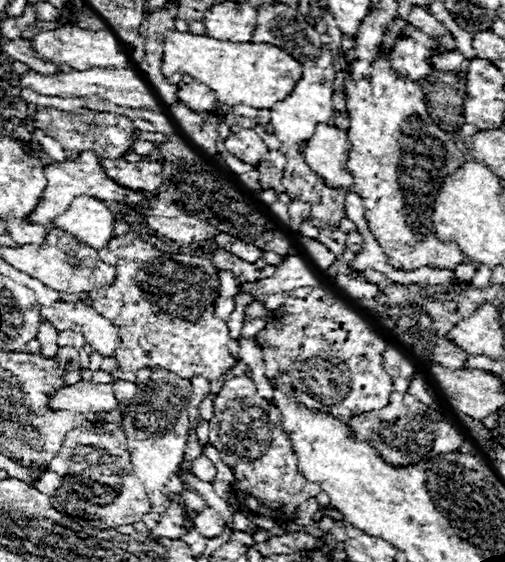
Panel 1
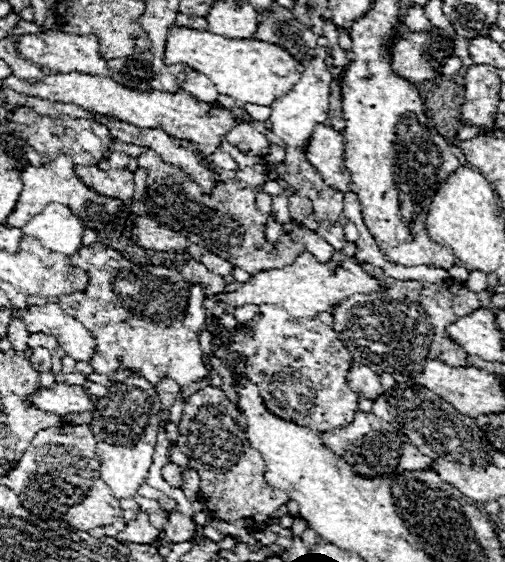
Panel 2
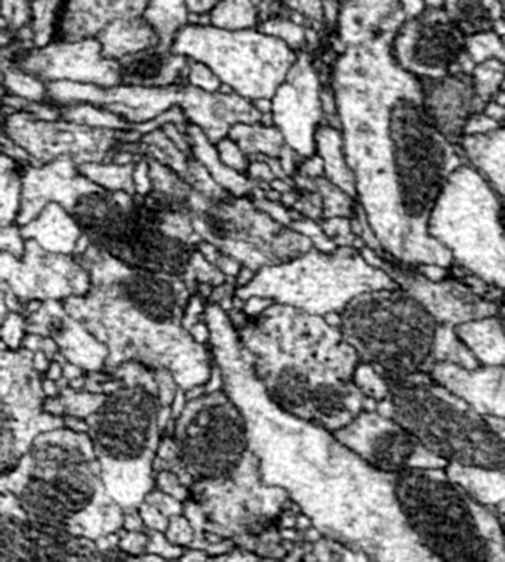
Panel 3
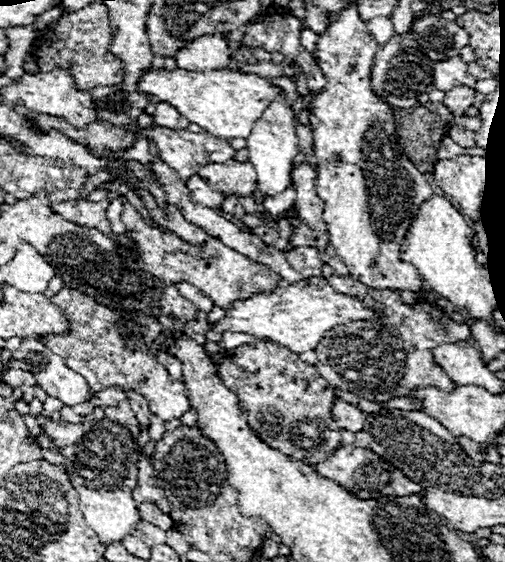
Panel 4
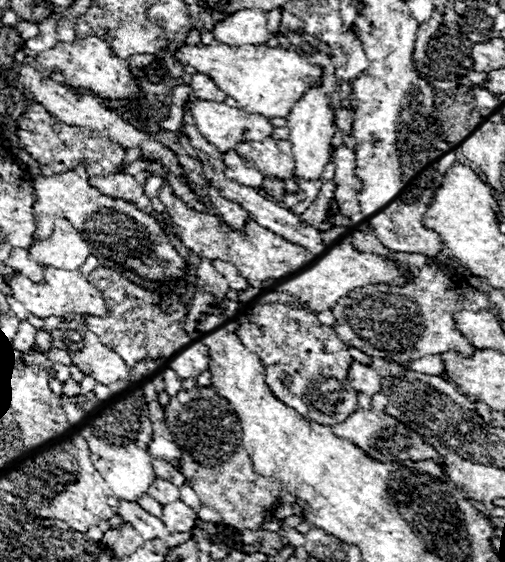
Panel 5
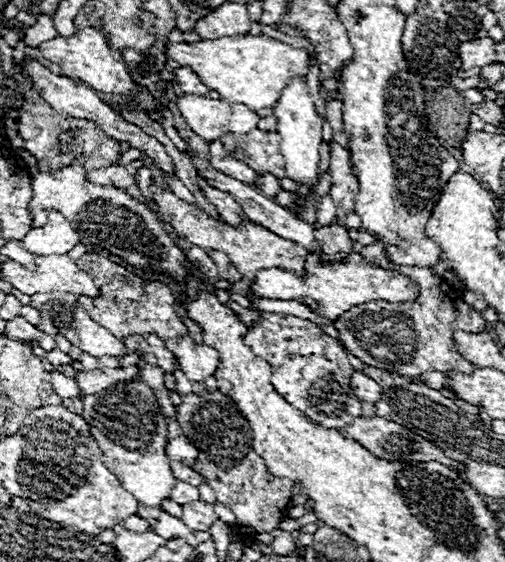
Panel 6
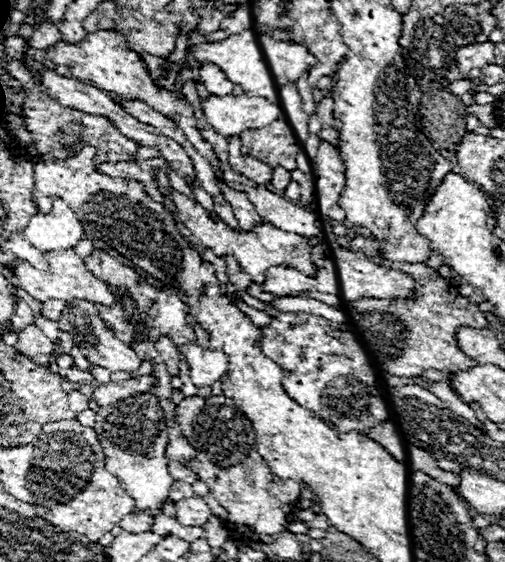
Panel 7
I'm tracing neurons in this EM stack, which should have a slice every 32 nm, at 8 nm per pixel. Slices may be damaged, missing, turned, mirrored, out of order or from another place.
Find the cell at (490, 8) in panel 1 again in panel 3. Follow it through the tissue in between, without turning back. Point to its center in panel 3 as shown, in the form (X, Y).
(473, 11)

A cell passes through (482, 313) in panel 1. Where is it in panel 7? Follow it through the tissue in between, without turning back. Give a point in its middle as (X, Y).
(481, 344)

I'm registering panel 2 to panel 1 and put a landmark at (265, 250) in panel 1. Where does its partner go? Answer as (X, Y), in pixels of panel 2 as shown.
(232, 265)

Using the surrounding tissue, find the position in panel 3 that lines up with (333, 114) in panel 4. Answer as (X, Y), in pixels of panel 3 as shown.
(355, 80)

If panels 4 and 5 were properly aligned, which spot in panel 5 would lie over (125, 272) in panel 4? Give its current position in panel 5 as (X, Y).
(161, 249)

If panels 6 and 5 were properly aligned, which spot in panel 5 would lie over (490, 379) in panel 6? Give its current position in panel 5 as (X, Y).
(491, 360)

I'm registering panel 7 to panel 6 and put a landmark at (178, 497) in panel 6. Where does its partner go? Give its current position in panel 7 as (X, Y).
(173, 495)

